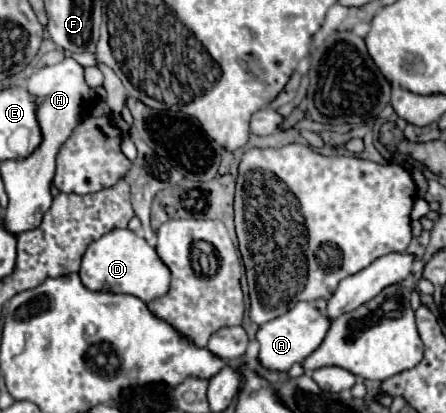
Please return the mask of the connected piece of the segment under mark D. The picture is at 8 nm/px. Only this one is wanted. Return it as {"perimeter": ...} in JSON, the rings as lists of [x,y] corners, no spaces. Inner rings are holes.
{"perimeter":[[[129,228],[113,230],[95,240],[83,254],[79,276],[83,286],[93,292],[133,294],[143,302],[151,302],[163,296],[171,282],[171,272],[163,264],[163,260],[159,260],[155,248],[151,248],[143,238],[135,236],[135,232],[131,232]]]}

